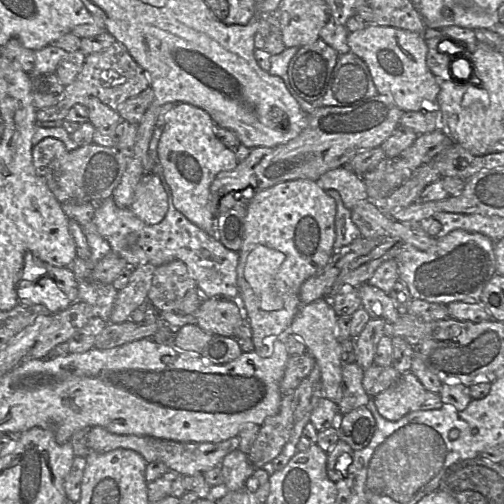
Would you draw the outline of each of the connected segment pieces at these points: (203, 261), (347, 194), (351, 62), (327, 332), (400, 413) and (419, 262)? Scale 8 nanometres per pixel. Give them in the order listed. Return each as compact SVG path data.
M156 125L150 141L149 155L154 160L152 173L160 177L168 196L169 206L165 218L160 223L147 224L139 219L130 207L118 207L110 196L96 209L92 220L99 234L109 242L111 250L125 259L128 265L136 267L149 263L158 267L173 260L181 260L196 280L197 288L204 298L222 297L238 300L237 267L240 259L239 252L229 250L218 239L203 231L178 211L173 203L172 191L164 177L158 158L158 145L163 127Z
M347 167L327 171L317 183L325 191L334 189L339 192L345 206L350 210L359 201L368 199L363 178Z
M352 51L339 55L323 97L307 101L293 92L306 114L324 106L350 106L378 94L368 66Z
M326 297L317 299L308 305L301 306L294 317L290 330L291 333L301 339L309 353L320 368L320 387L322 397L326 397L336 405L341 398L341 380L343 362L340 357L341 343L336 338L336 324L338 316Z
M407 372L388 389L374 397L380 415L389 421L398 421L405 415L420 410L427 390L412 373Z
M461 229L437 237L437 243L428 251L422 251L407 243L400 243L389 251L389 259L395 259L398 265L399 279L410 290L414 299L447 305L451 302L480 301L482 290L489 279L496 274L495 243L481 233L471 233Z

